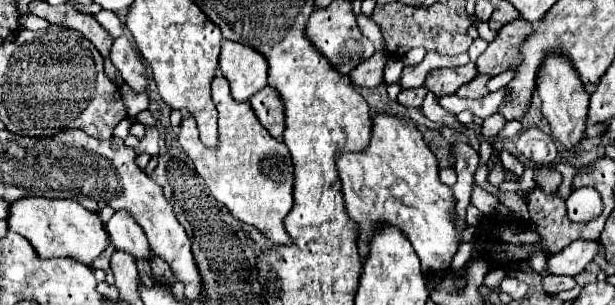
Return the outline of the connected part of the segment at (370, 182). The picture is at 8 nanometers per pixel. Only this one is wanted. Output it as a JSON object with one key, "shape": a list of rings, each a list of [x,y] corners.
{"shape":[[[376,114],[372,118],[372,138],[362,152],[344,152],[336,160],[342,180],[344,208],[358,226],[360,256],[368,256],[368,238],[376,224],[394,224],[412,242],[424,274],[450,268],[450,260],[460,242],[472,242],[478,228],[468,226],[464,232],[454,228],[454,196],[440,182],[436,156],[424,142],[414,122],[398,116]]]}

